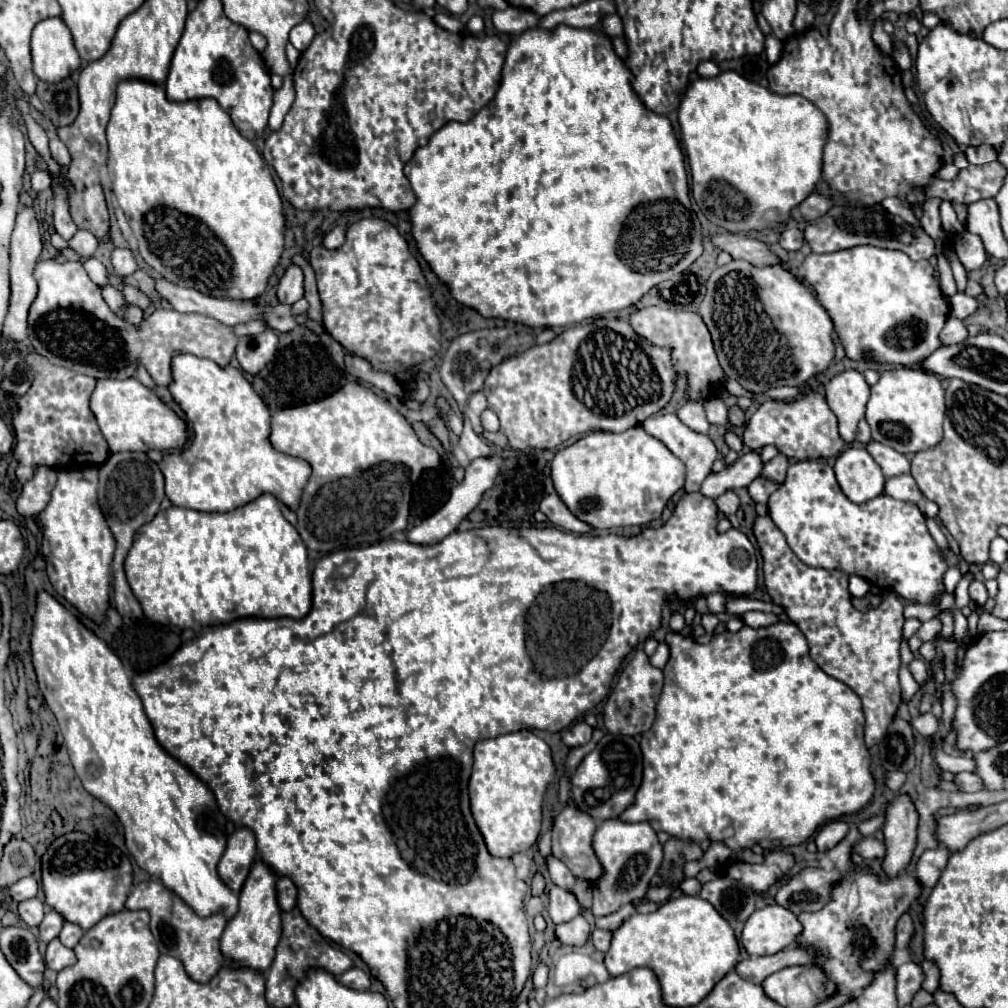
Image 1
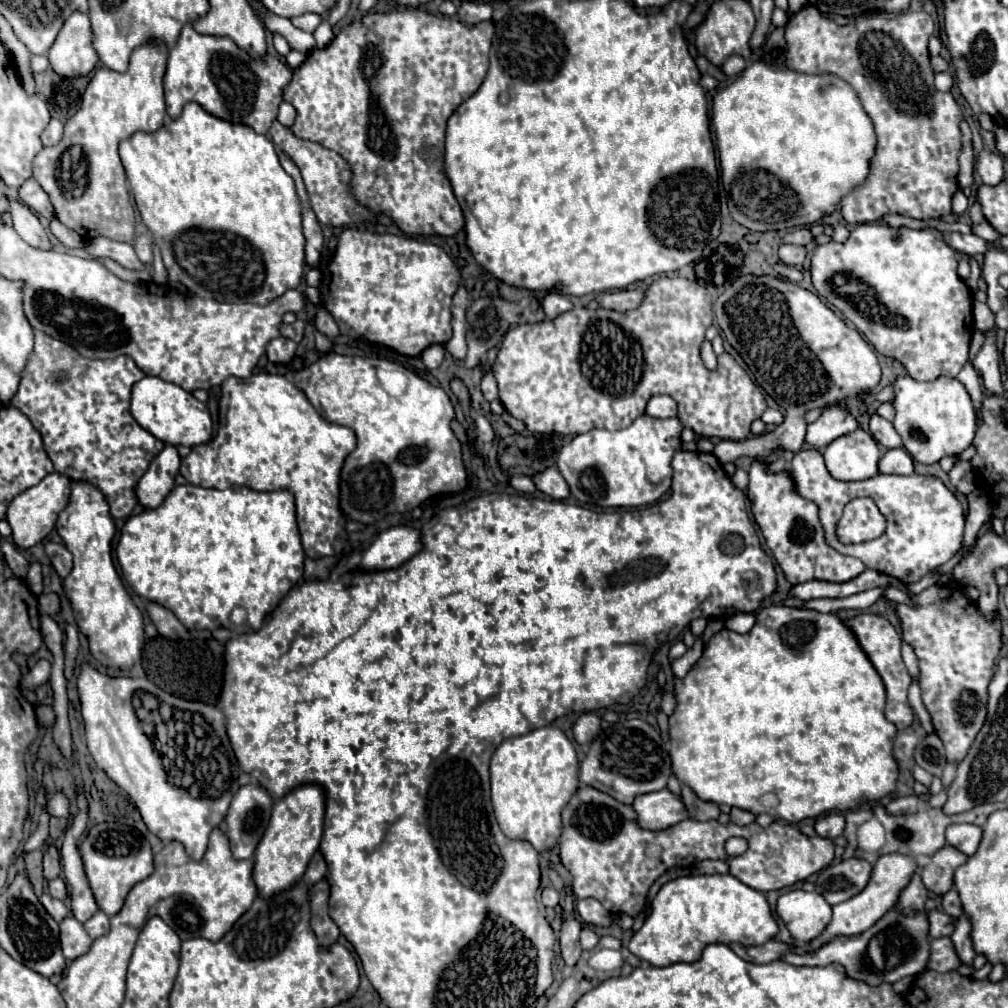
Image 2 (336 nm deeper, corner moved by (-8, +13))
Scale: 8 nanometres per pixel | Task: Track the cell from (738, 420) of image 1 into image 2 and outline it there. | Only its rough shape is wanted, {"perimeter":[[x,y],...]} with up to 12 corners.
{"perimeter":[[659,278],[629,312],[507,332],[499,400],[541,434],[621,430],[655,394],[745,440],[767,402],[699,358],[711,294]]}

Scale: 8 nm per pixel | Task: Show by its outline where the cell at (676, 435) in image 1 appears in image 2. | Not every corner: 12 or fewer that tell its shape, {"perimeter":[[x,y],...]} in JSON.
{"perimeter":[[659,394],[647,402],[645,414],[653,418],[677,416],[671,396]]}

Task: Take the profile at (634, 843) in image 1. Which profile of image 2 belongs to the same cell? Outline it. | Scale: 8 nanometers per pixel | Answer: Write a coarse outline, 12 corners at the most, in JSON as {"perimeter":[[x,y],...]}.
{"perimeter":[[669,788],[637,796],[639,826],[665,830],[687,820]]}

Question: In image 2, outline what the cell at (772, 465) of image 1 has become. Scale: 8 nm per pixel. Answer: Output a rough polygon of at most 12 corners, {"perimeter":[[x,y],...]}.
{"perimeter":[[825,410],[807,426],[805,442],[821,450],[857,430],[849,410]]}

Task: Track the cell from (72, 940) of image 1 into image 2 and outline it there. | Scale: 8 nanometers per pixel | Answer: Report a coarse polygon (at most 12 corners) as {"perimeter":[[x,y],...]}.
{"perimeter":[[99,910],[85,922],[85,930],[91,938],[109,932],[109,916]]}

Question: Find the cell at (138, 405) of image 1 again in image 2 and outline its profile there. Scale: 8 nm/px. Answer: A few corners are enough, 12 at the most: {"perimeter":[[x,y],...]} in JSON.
{"perimeter":[[157,376],[133,386],[131,412],[165,444],[211,440],[207,406]]}

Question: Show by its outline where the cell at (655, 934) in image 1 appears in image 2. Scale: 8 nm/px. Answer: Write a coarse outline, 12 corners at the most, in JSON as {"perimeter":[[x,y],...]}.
{"perimeter":[[731,874],[661,886],[627,948],[651,966],[669,944],[765,944],[763,892]]}

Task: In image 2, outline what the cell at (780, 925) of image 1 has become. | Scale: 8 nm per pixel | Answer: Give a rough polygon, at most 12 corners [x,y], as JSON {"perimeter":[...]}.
{"perimeter":[[791,890],[777,914],[791,936],[813,942],[833,918],[817,892]]}

